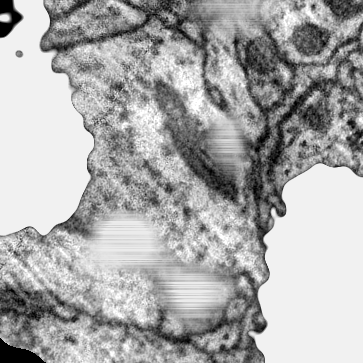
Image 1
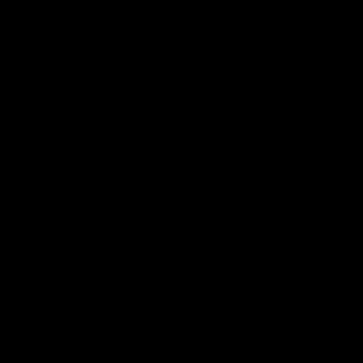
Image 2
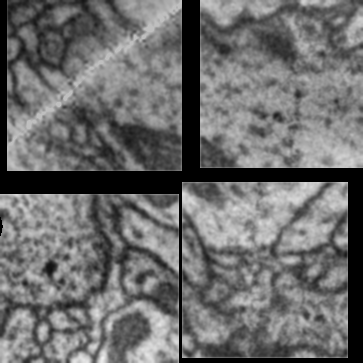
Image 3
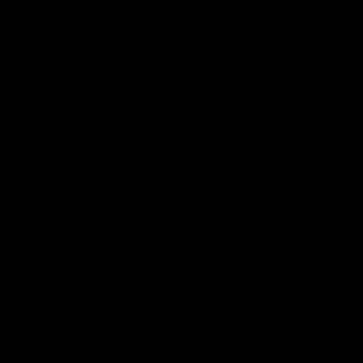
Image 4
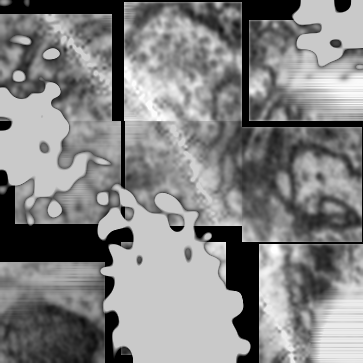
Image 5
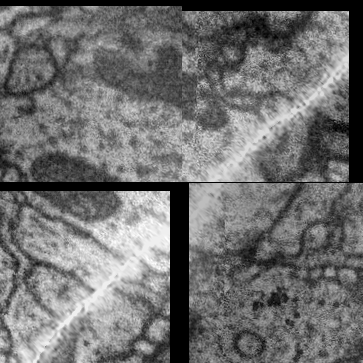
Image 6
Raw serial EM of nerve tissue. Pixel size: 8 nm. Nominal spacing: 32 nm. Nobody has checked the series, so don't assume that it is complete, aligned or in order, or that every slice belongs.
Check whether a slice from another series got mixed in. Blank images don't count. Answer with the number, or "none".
5

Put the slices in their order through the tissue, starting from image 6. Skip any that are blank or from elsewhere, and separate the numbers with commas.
6, 3, 1

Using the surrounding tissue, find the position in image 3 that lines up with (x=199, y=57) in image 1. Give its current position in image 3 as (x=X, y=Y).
(x=207, y=242)

